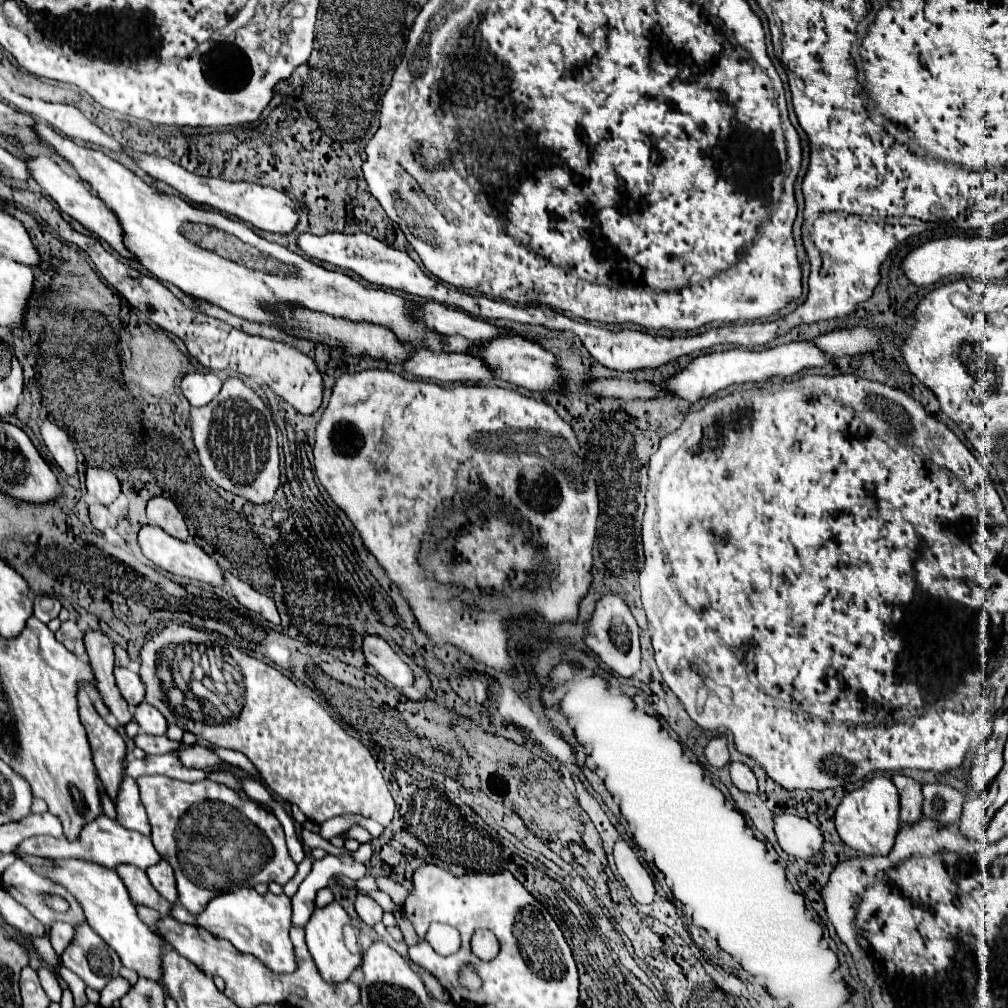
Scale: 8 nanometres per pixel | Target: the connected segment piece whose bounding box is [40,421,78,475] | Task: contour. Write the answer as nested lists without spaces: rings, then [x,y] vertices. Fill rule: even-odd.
[[[42,421],[42,439],[52,455],[52,459],[58,463],[58,467],[66,473],[66,475],[76,475],[76,451],[74,451],[74,443],[70,439],[70,435],[60,429],[54,421]]]

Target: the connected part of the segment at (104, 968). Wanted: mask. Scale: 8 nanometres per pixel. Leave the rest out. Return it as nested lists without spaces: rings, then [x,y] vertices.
[[[86,923],[76,927],[76,939],[62,953],[62,965],[96,991],[102,991],[110,983],[110,975],[118,975],[122,967],[116,951]]]

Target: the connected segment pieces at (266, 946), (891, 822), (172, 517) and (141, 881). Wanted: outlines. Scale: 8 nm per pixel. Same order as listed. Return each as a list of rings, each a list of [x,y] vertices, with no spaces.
[[[242,887],[230,893],[222,893],[214,897],[206,909],[196,917],[198,925],[210,931],[216,937],[228,939],[238,951],[250,953],[266,963],[276,973],[292,973],[296,969],[292,943],[288,937],[292,919],[292,905],[288,895],[274,895],[274,893],[256,893],[252,887]]]
[[[878,775],[860,789],[846,793],[836,809],[836,831],[840,839],[864,855],[886,855],[894,845],[898,829],[898,789],[892,785],[892,779],[884,775]]]
[[[152,497],[148,501],[146,513],[148,513],[148,523],[162,527],[168,535],[172,535],[172,537],[176,537],[180,541],[186,541],[188,539],[186,521],[184,521],[182,513],[178,511],[178,507],[174,505],[172,499]]]
[[[122,865],[122,867],[116,867],[120,879],[124,881],[130,897],[134,899],[134,903],[140,903],[140,905],[146,905],[146,907],[152,907],[156,909],[162,917],[168,915],[168,911],[172,909],[172,905],[158,895],[158,891],[152,887],[152,883],[148,881],[146,873],[140,869],[140,867],[130,867],[130,865]]]

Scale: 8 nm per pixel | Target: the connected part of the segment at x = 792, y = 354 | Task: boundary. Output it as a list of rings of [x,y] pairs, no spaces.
[[[794,341],[786,343],[780,347],[772,349],[762,349],[762,351],[750,351],[750,349],[730,349],[730,351],[720,351],[720,353],[708,353],[702,357],[696,357],[686,369],[682,369],[678,375],[666,381],[666,387],[686,399],[686,401],[698,401],[714,395],[720,389],[726,389],[728,385],[734,383],[756,383],[756,381],[766,381],[770,377],[790,377],[798,373],[800,369],[810,369],[810,367],[826,367],[834,357],[824,355],[822,349],[818,349],[816,343],[812,341]]]

